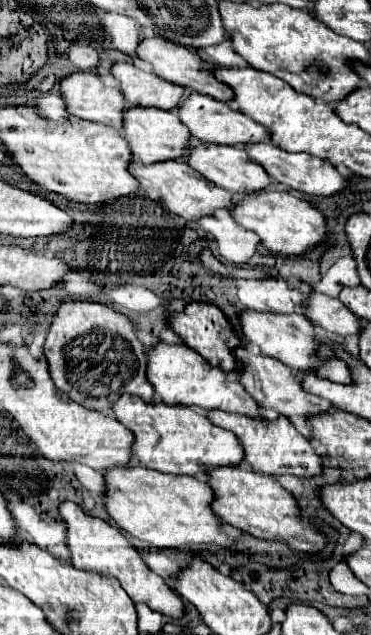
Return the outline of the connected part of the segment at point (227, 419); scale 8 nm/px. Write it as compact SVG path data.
M209 410L207 418L215 426L231 430L241 440L241 444L245 448L245 462L255 472L273 474L273 476L291 474L291 476L299 476L299 478L311 478L311 476L317 476L323 472L323 462L315 454L309 440L305 440L285 416L279 416L277 420L251 420L249 416Z

